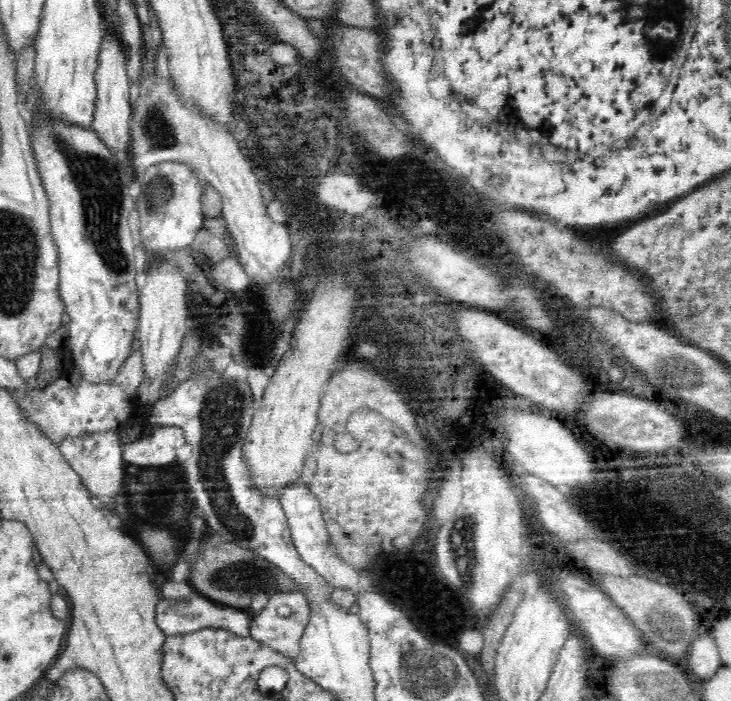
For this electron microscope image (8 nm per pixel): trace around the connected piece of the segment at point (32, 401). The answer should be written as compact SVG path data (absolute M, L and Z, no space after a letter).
M133 340L132 352L126 364L114 380L107 383L88 383L82 379L79 370L66 365L60 368L60 376L50 386L43 389L33 388L28 392L21 392L5 388L14 398L20 413L24 413L28 425L36 425L44 437L50 439L59 448L62 441L73 438L91 438L104 430L115 430L123 433L133 423L146 423L147 415L138 416L139 409L149 413L151 405L143 406L138 401L138 386L144 381L144 368L140 341Z

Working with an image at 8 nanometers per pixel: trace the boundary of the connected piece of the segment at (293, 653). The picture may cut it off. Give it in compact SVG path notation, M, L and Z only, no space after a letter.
M302 591L276 593L269 598L267 605L257 615L251 615L250 624L248 624L250 637L280 651L280 654L288 658L295 659L298 656L300 641L310 617L309 600L305 598Z

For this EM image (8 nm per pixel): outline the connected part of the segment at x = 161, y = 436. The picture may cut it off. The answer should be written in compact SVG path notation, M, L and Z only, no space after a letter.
M155 425L148 436L122 445L122 459L128 464L158 466L177 460L176 452L187 444L179 426Z

